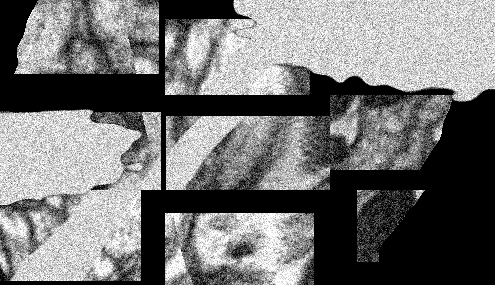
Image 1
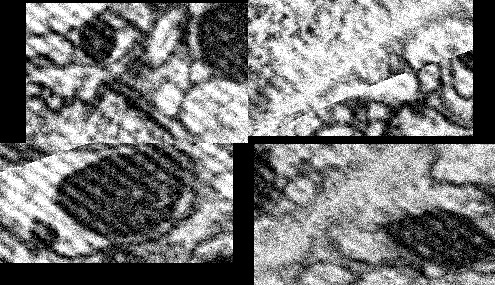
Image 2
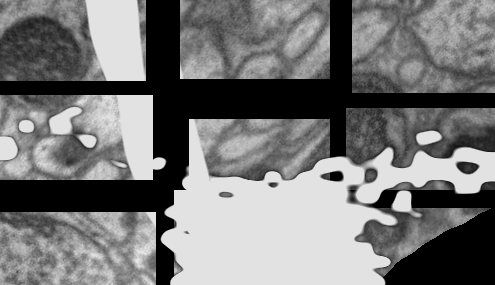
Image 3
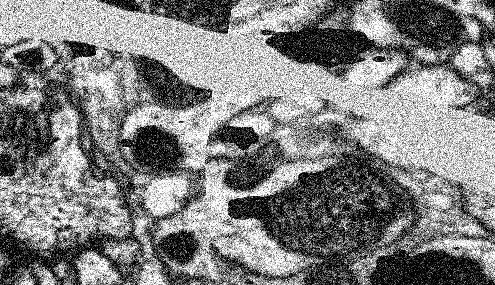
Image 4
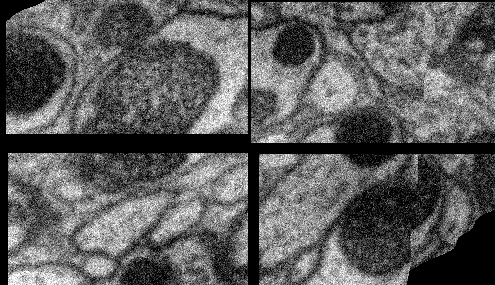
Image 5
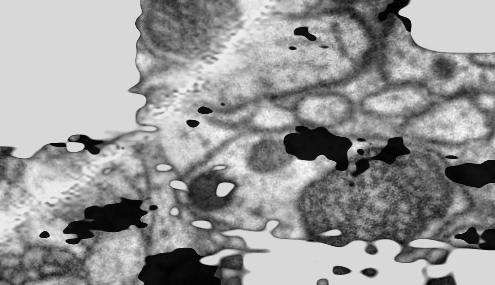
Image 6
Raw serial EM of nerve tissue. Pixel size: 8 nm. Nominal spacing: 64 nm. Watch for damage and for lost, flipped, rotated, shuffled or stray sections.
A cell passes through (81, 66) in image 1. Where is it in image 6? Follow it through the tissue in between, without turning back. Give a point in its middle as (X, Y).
(294, 6)

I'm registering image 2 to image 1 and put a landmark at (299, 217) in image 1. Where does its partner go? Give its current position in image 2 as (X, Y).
(13, 235)

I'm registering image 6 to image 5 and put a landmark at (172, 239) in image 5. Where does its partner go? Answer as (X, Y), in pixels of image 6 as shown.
(397, 87)

